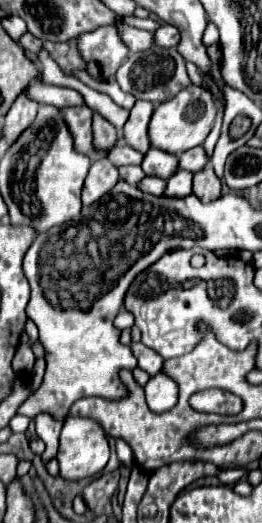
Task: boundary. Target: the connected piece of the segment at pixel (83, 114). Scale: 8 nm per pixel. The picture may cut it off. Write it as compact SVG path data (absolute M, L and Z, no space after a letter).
M75 106L75 108L65 108L63 110L65 122L73 134L75 140L75 150L87 154L91 160L99 160L105 154L97 152L91 144L93 140L93 130L91 130L91 110L87 106Z

